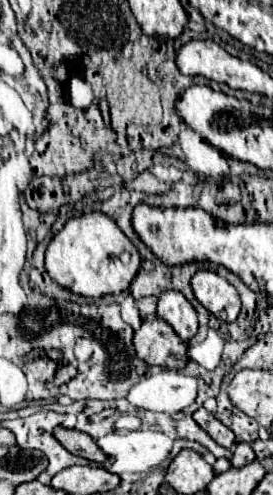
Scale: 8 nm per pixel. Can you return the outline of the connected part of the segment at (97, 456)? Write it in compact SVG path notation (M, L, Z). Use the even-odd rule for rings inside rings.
M57 426L55 428L55 438L75 456L81 456L81 458L87 458L95 464L103 464L107 460L105 452L97 446L97 442L85 434L85 432L79 432L79 430L69 430L69 428L63 428L63 426Z

